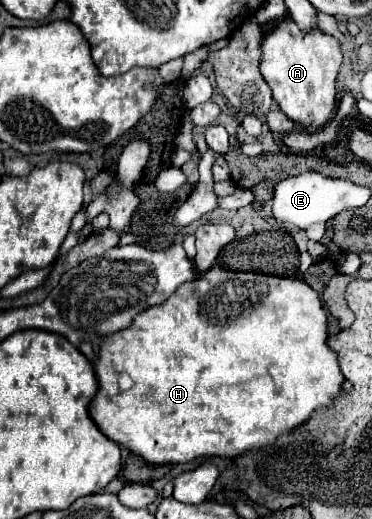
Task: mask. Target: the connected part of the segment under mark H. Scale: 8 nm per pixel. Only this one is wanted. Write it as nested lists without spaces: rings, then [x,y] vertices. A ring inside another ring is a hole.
[[[212,266],[208,272],[202,272],[194,280],[180,284],[172,294],[172,298],[168,298],[164,304],[140,312],[128,328],[122,328],[116,334],[108,334],[108,338],[106,336],[102,338],[100,352],[94,362],[98,392],[96,398],[90,400],[88,412],[96,422],[96,426],[108,438],[126,446],[128,450],[142,456],[150,464],[182,464],[198,456],[234,458],[244,450],[252,450],[256,446],[268,446],[272,438],[278,438],[288,430],[294,430],[296,426],[300,426],[300,422],[306,422],[316,408],[332,404],[336,394],[342,390],[344,376],[340,374],[336,354],[326,346],[326,338],[328,338],[326,328],[328,328],[328,314],[322,308],[318,294],[306,282],[292,278],[268,278],[266,274],[232,274],[232,270]],[[120,374],[128,374],[132,378],[132,388],[128,390],[120,388],[118,384]]]

